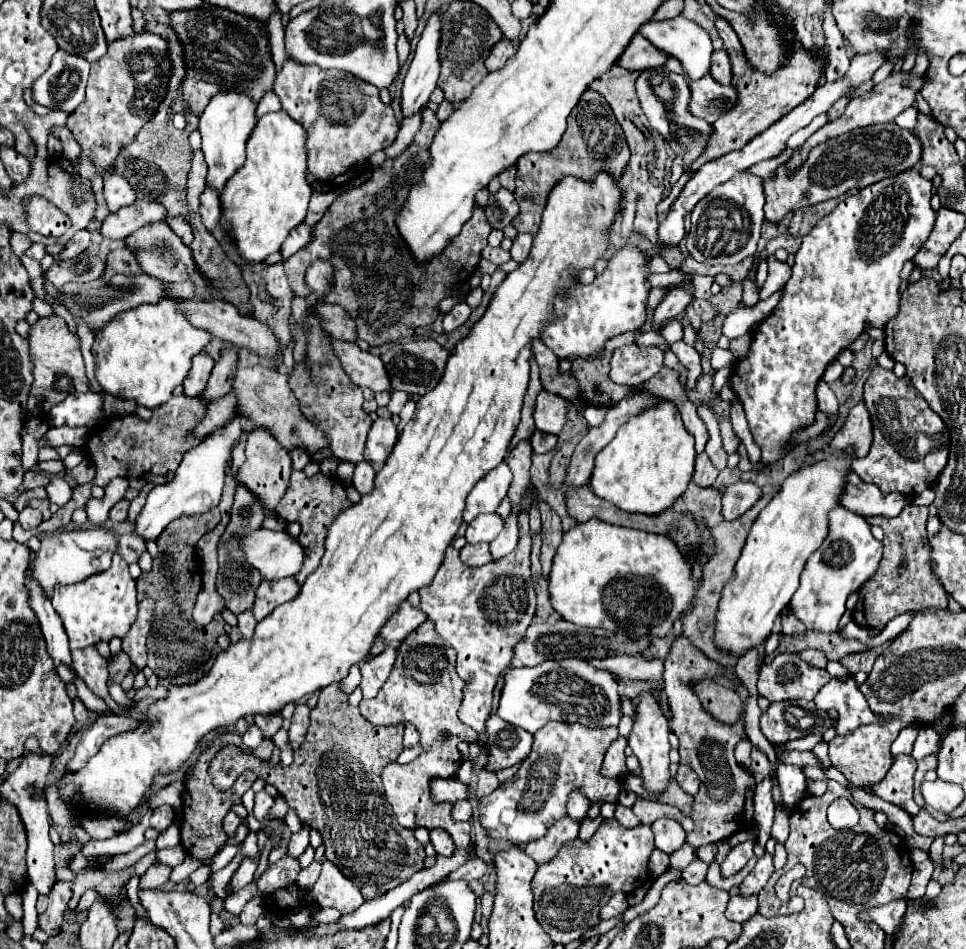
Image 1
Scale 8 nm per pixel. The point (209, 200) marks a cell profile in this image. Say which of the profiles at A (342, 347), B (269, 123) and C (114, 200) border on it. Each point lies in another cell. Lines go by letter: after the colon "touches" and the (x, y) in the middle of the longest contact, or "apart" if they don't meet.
A: apart
B: touches (219, 208)
C: apart

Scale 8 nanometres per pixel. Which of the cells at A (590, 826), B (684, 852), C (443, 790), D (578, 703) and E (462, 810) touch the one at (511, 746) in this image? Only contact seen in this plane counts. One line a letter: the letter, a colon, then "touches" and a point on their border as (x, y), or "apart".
A: apart
B: apart
C: apart
D: touches (513, 724)
E: apart

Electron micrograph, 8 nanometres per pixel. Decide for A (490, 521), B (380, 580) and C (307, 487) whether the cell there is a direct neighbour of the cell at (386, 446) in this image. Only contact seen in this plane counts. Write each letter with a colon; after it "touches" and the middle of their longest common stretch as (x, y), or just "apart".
A: apart
B: touches (390, 452)
C: apart

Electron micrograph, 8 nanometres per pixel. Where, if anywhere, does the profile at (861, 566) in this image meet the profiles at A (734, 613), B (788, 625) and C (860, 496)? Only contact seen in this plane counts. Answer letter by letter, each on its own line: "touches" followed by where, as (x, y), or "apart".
A: touches (813, 552)
B: touches (797, 617)
C: touches (853, 511)

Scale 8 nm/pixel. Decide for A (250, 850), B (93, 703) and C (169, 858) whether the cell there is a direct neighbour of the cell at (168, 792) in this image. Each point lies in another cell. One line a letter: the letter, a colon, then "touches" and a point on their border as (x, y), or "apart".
A: apart
B: apart
C: apart

